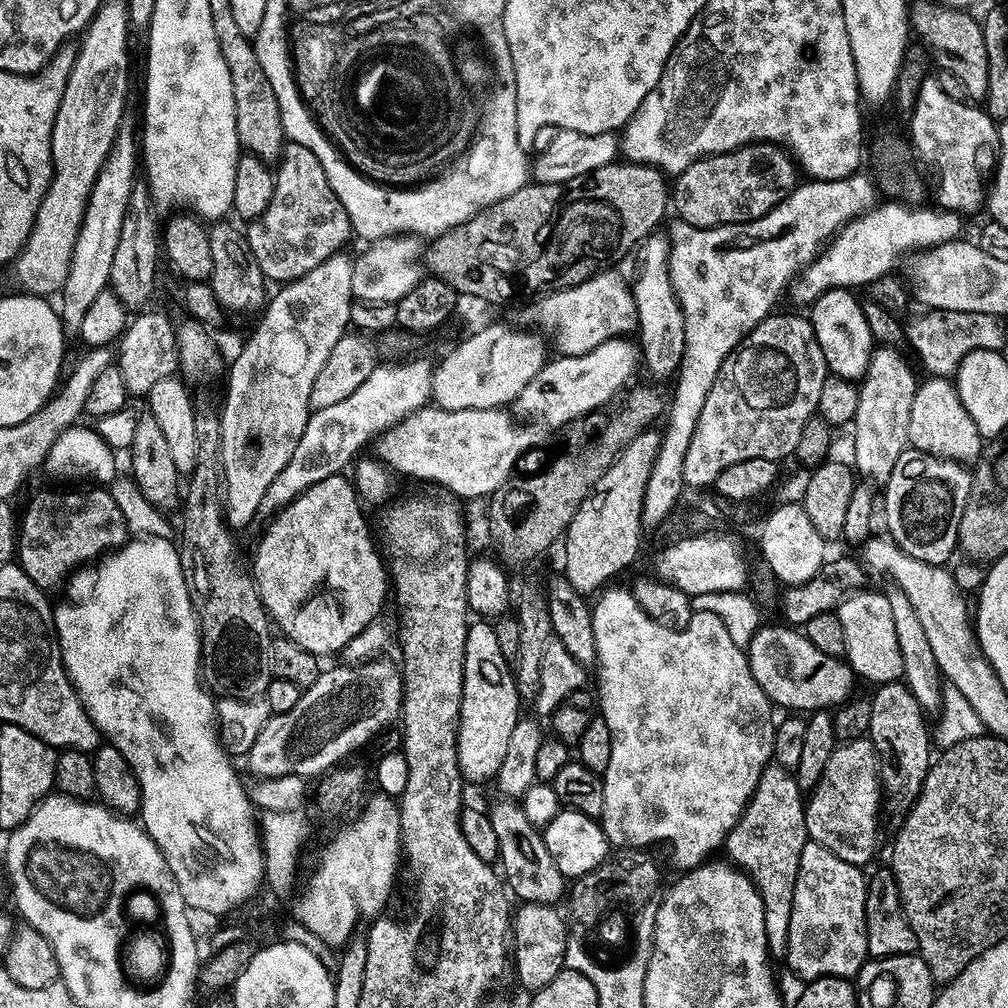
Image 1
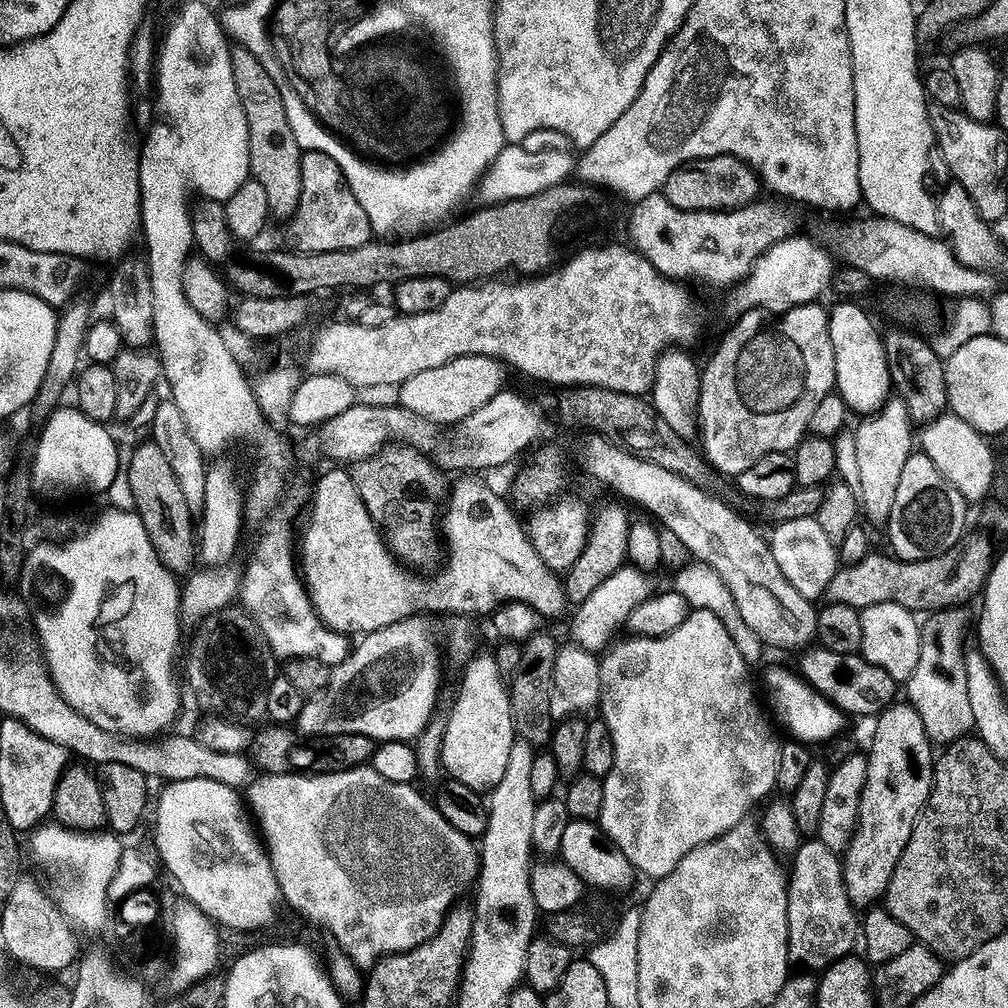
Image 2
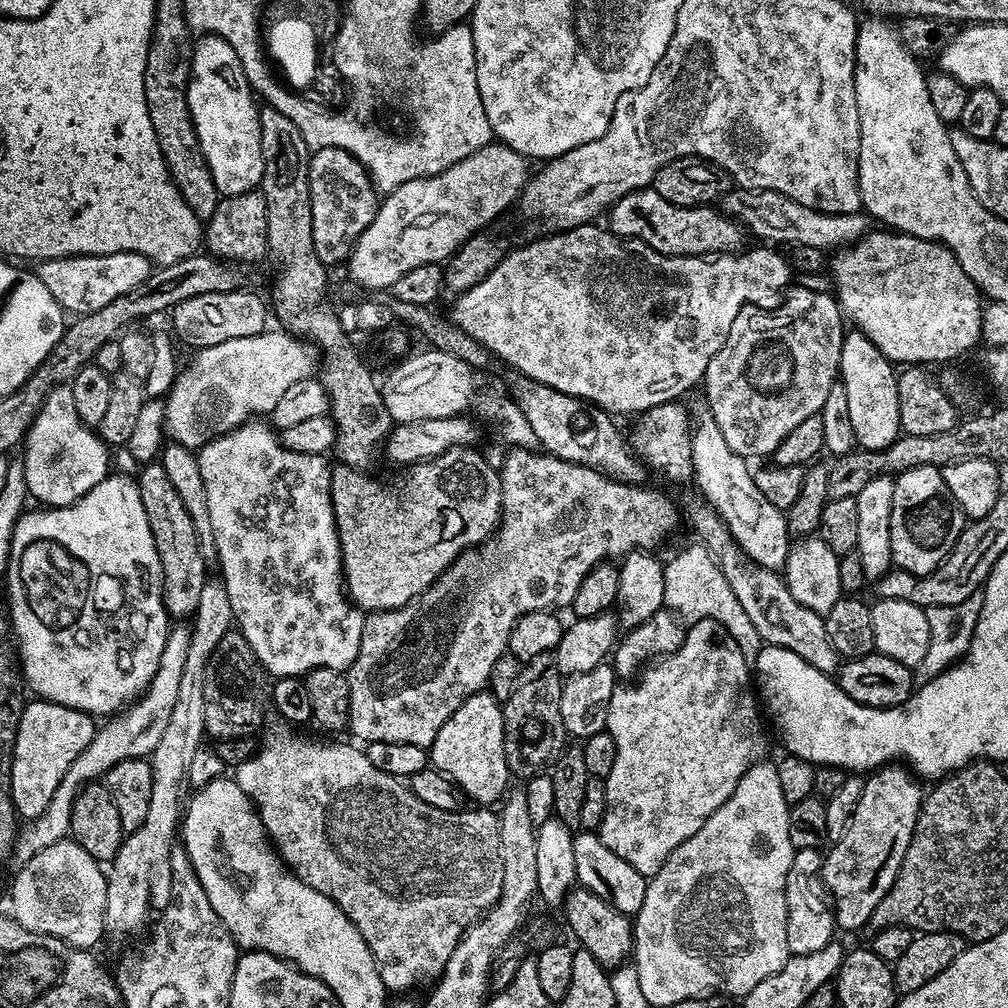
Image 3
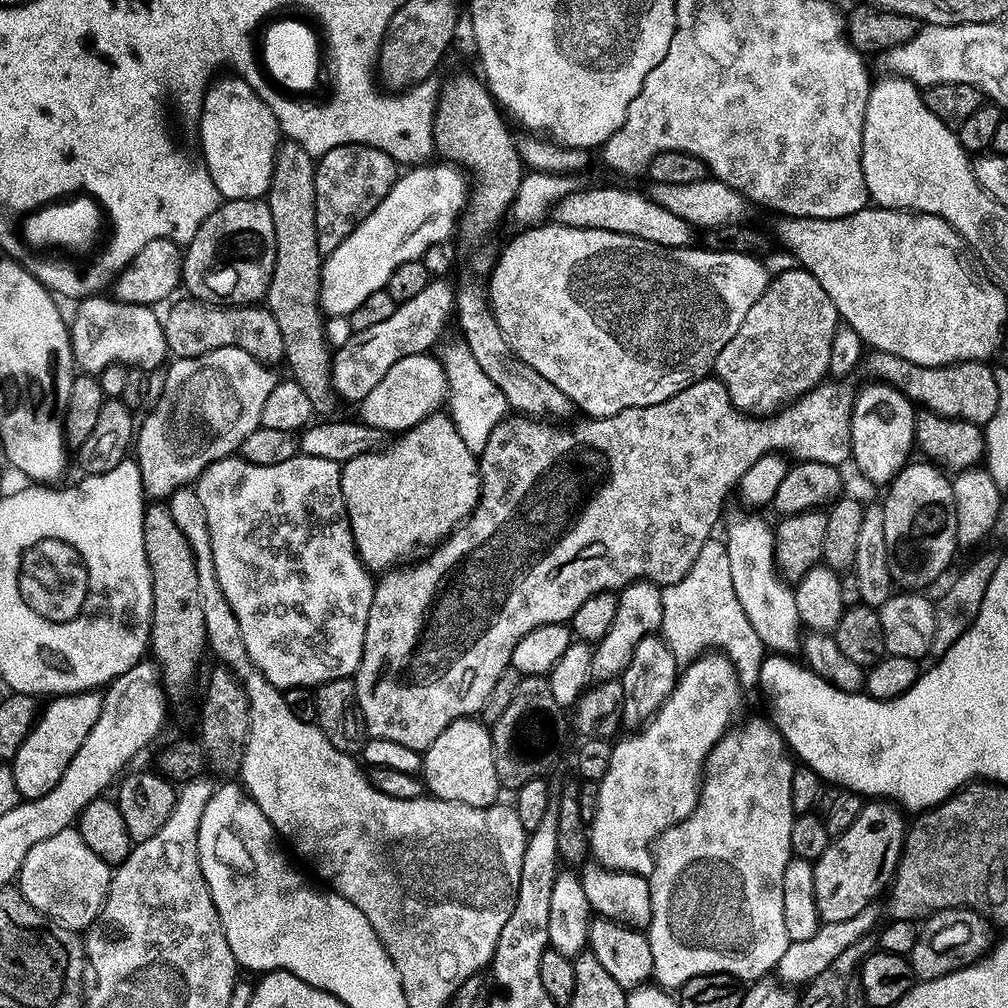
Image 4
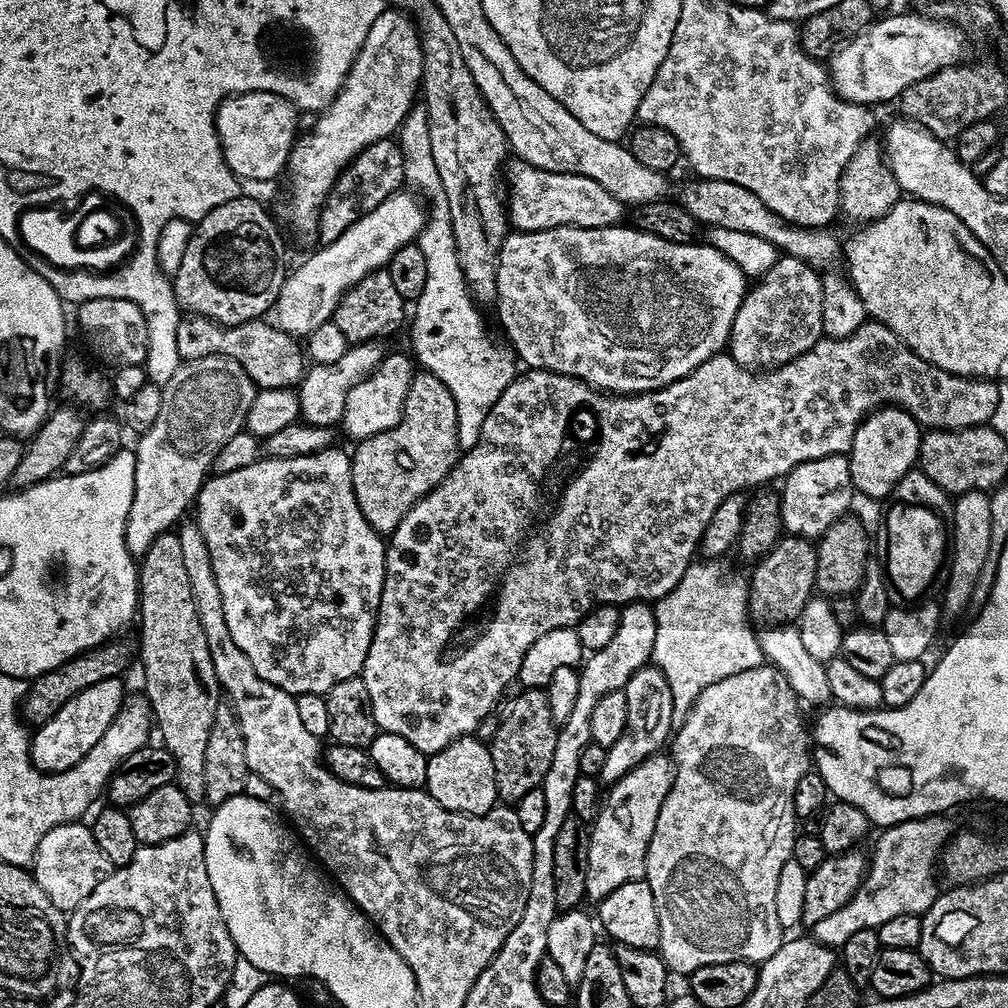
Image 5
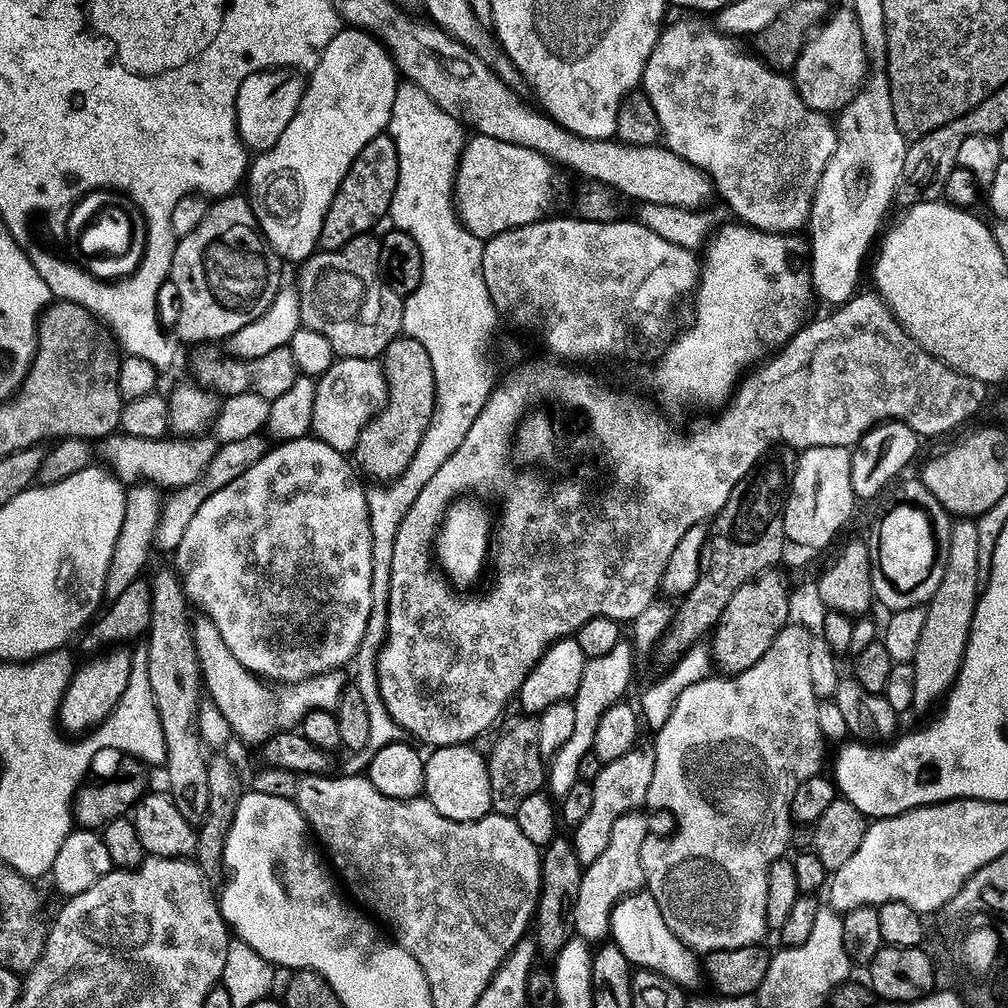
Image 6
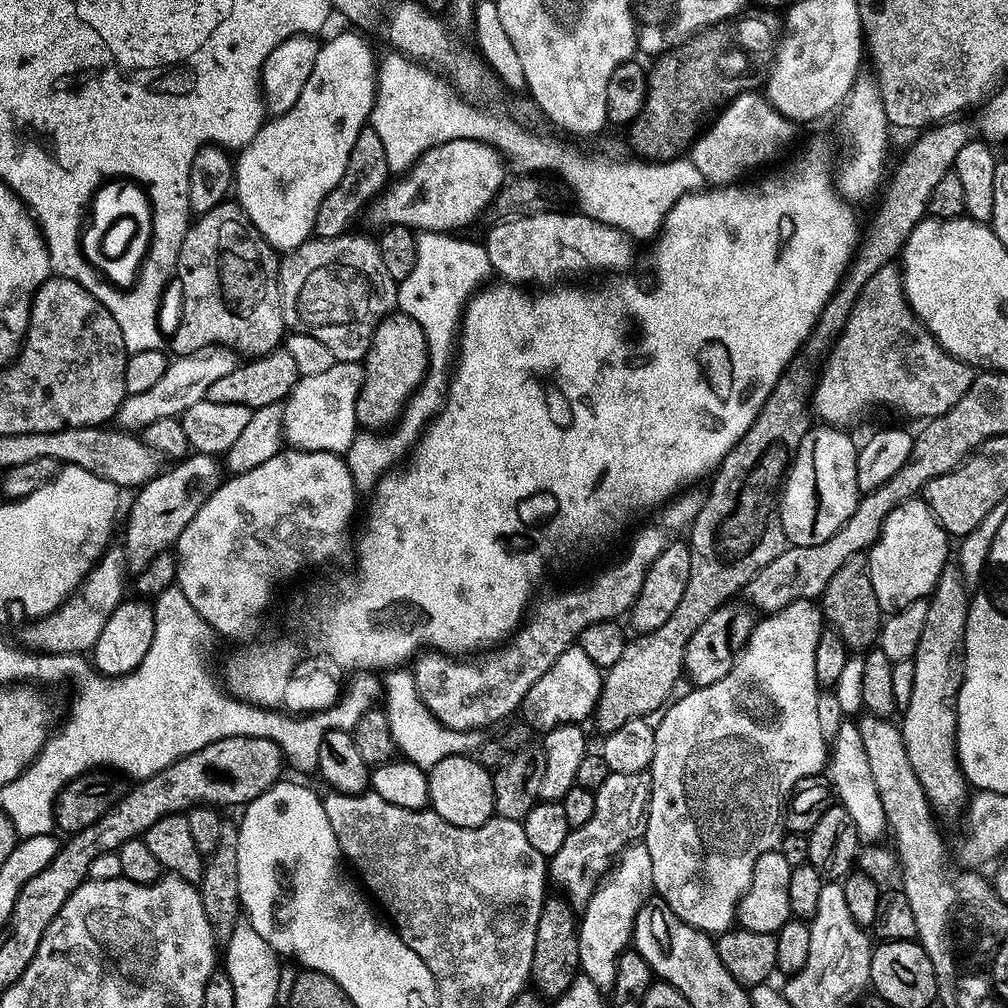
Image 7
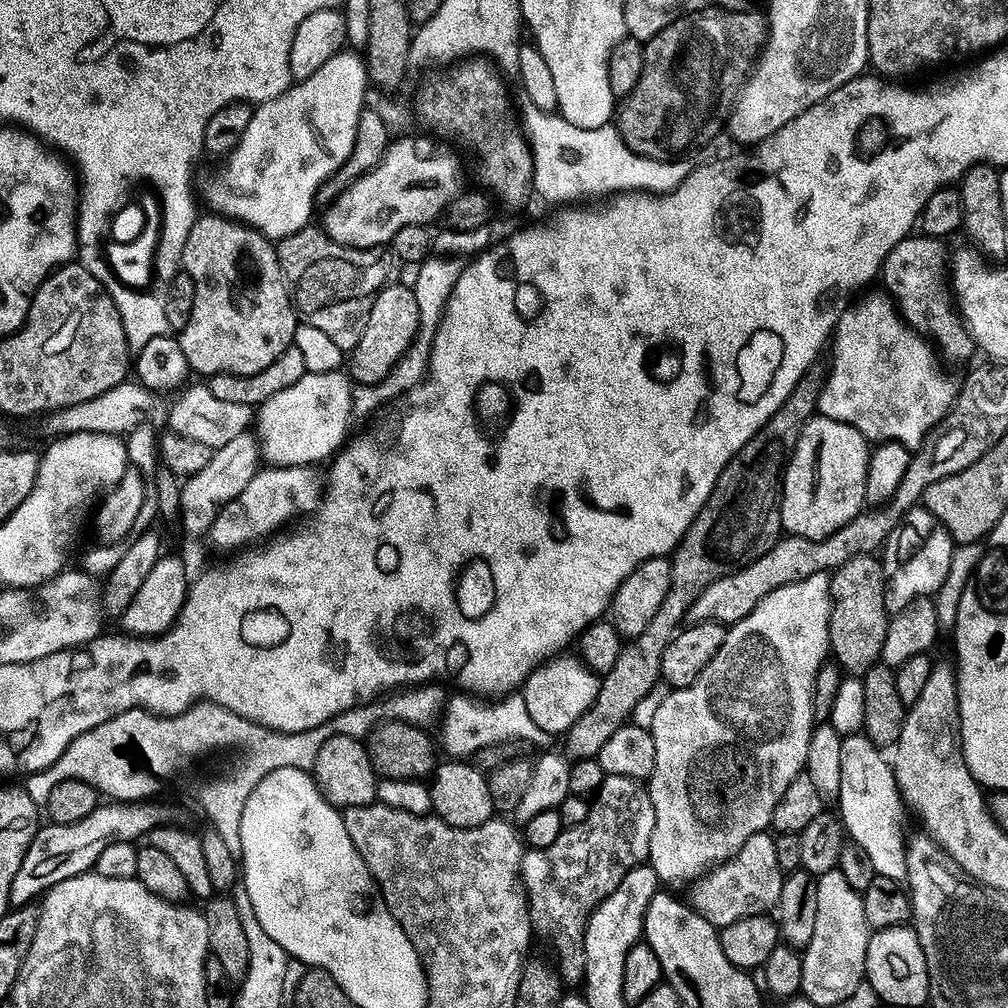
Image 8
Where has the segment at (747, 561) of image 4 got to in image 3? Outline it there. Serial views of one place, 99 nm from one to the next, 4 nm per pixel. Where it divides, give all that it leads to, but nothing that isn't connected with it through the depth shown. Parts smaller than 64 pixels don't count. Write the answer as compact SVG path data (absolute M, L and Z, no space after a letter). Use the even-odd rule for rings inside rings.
M704 410L697 420L695 417L690 439L694 484L700 487L701 494L708 499L707 507L726 527L731 542L733 540L745 552L743 555L749 561L757 564L767 565L768 556L773 556L777 562L783 561L790 547L785 509L774 506L774 502L770 502L770 498L766 498L758 490L755 475L750 468L748 472L749 461L730 450L730 446L726 446L726 438L722 438L722 430L718 430L711 411Z

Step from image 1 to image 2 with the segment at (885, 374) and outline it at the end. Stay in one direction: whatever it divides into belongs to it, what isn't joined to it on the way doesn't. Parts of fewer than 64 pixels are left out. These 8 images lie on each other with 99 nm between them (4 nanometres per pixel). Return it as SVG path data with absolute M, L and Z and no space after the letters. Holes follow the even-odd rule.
M890 398L884 405L871 413L856 428L856 480L860 512L873 524L883 529L894 506L894 494L906 458L914 451L914 425L908 416L906 406L898 398Z

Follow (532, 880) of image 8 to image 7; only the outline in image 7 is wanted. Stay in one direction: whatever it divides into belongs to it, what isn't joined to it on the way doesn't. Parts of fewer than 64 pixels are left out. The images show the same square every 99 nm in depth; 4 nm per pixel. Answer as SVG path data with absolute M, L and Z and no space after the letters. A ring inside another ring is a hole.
M609 772L606 782L596 788L594 818L586 826L569 831L562 850L550 857L546 872L573 909L583 909L596 885L629 844L641 839L652 793L652 777L648 772L618 774Z

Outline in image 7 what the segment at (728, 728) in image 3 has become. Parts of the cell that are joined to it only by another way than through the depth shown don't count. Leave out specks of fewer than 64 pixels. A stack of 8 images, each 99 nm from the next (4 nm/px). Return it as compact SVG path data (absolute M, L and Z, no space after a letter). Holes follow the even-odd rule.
M633 842L620 853L606 875L596 885L592 897L582 909L578 920L579 971L590 978L601 990L611 989L616 973L616 960L629 947L632 924L643 904L653 895L650 850L642 842Z

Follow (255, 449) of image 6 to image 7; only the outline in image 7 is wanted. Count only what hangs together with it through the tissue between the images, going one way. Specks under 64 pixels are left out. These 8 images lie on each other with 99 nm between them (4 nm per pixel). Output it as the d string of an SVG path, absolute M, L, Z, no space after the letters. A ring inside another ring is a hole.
M189 455L183 462L169 467L172 468L169 472L161 471L153 476L135 493L136 501L133 502L132 513L128 516L128 537L122 541L129 573L143 571L160 551L167 549L182 534L182 530L194 518L201 499L196 484L208 484L215 478L216 463L218 460L214 456Z

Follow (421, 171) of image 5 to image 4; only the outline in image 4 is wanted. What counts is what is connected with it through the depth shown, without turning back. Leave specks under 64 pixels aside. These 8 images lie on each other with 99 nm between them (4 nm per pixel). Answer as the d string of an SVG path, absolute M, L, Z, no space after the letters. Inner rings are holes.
M463 342L448 344L444 349L441 347L438 352L440 365L444 367L444 377L448 380L447 407L462 442L466 442L466 447L480 457L482 450L486 450L486 442L500 421L505 419L509 411L506 398L490 378L486 378L486 373L482 371L482 366L478 366L478 361L474 359L474 354L470 354L470 346Z

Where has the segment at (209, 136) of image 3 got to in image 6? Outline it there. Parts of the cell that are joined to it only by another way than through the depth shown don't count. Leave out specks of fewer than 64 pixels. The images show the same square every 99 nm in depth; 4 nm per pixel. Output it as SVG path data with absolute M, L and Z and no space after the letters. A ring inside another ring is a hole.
M282 68L255 72L244 79L236 95L236 134L245 149L253 148L253 153L259 154L282 138L282 130L290 126L290 118L298 110L305 87L305 77L299 71Z

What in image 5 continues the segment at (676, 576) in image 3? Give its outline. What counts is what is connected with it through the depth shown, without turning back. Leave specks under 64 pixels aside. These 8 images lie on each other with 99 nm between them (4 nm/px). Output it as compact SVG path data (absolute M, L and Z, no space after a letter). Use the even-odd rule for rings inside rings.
M719 559L692 563L678 586L655 601L654 611L656 633L651 663L662 670L677 713L687 712L703 688L765 663L759 635L752 633L745 577L735 576Z

